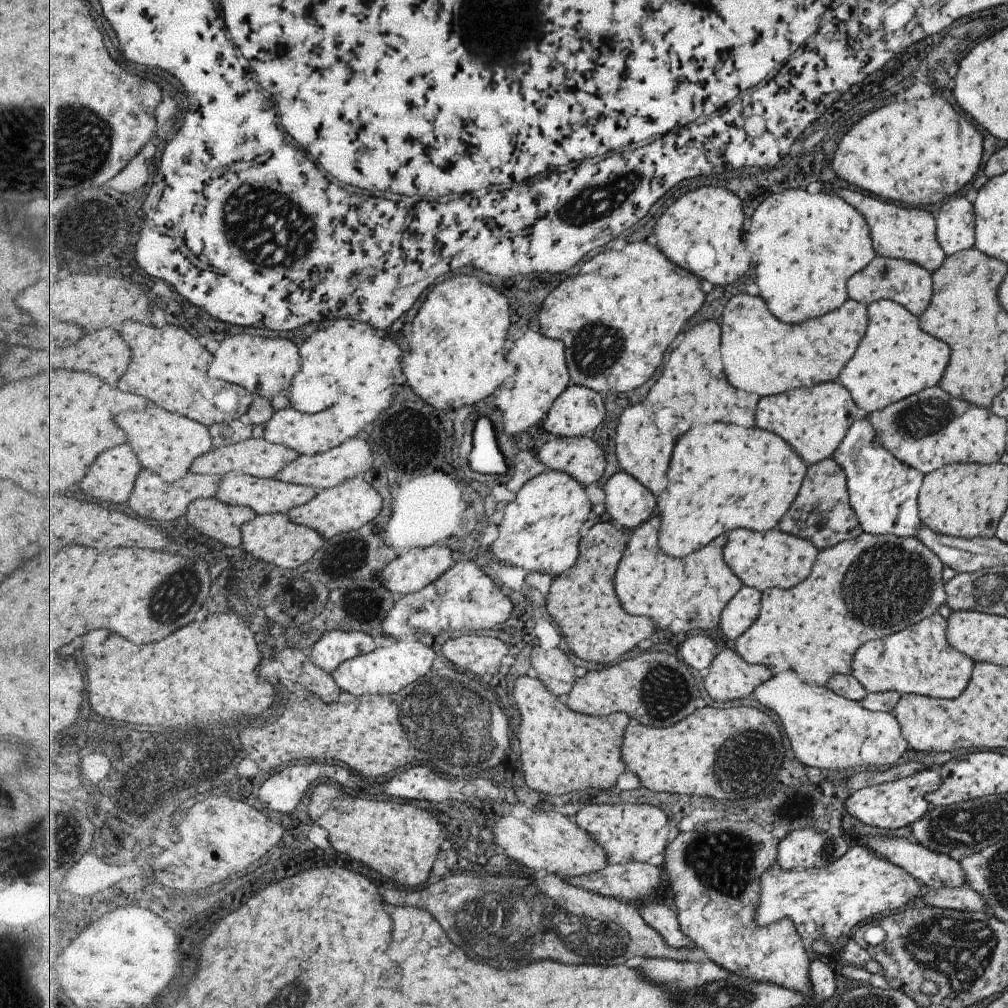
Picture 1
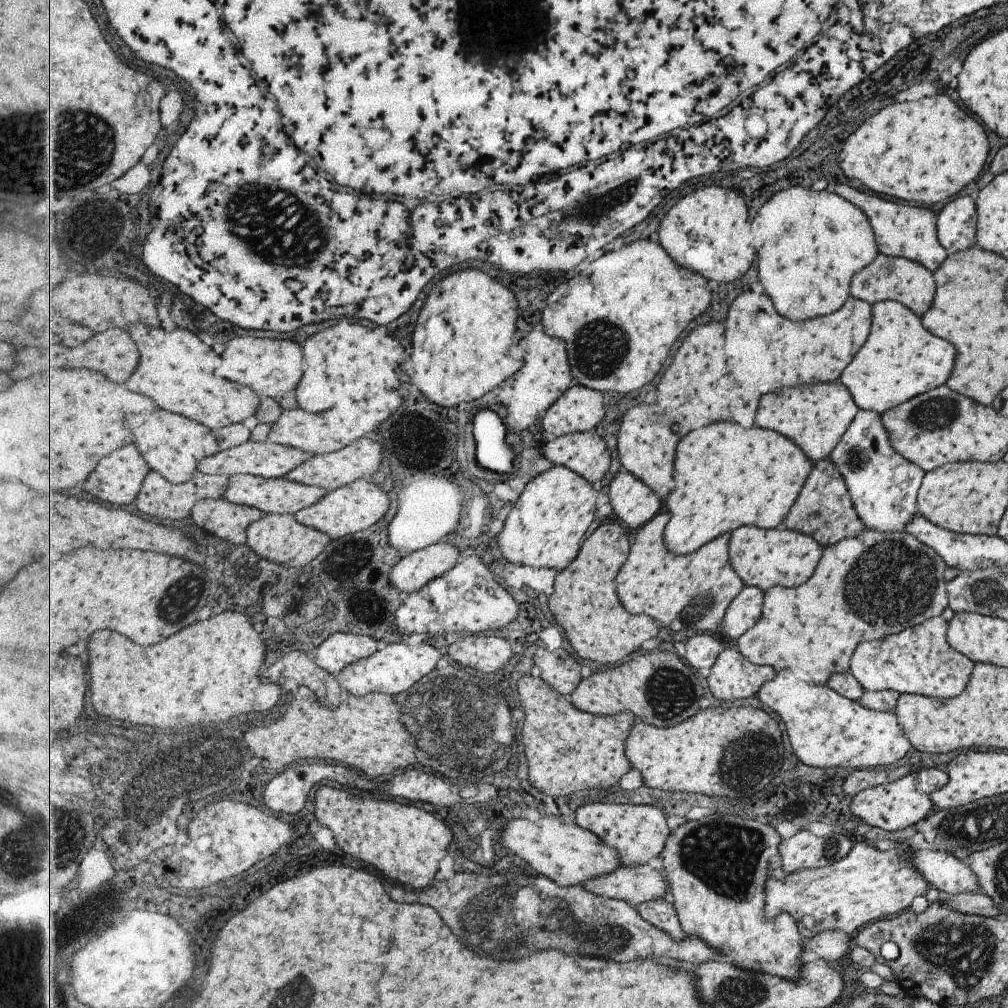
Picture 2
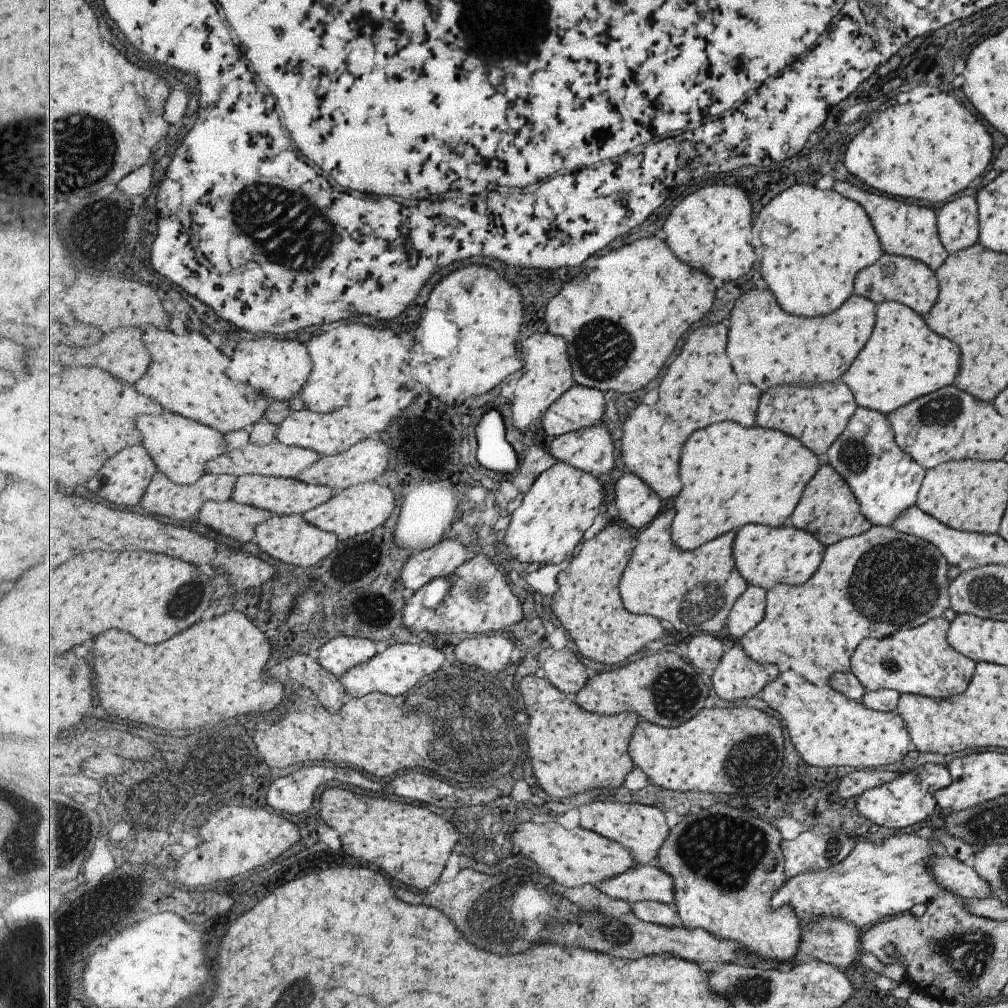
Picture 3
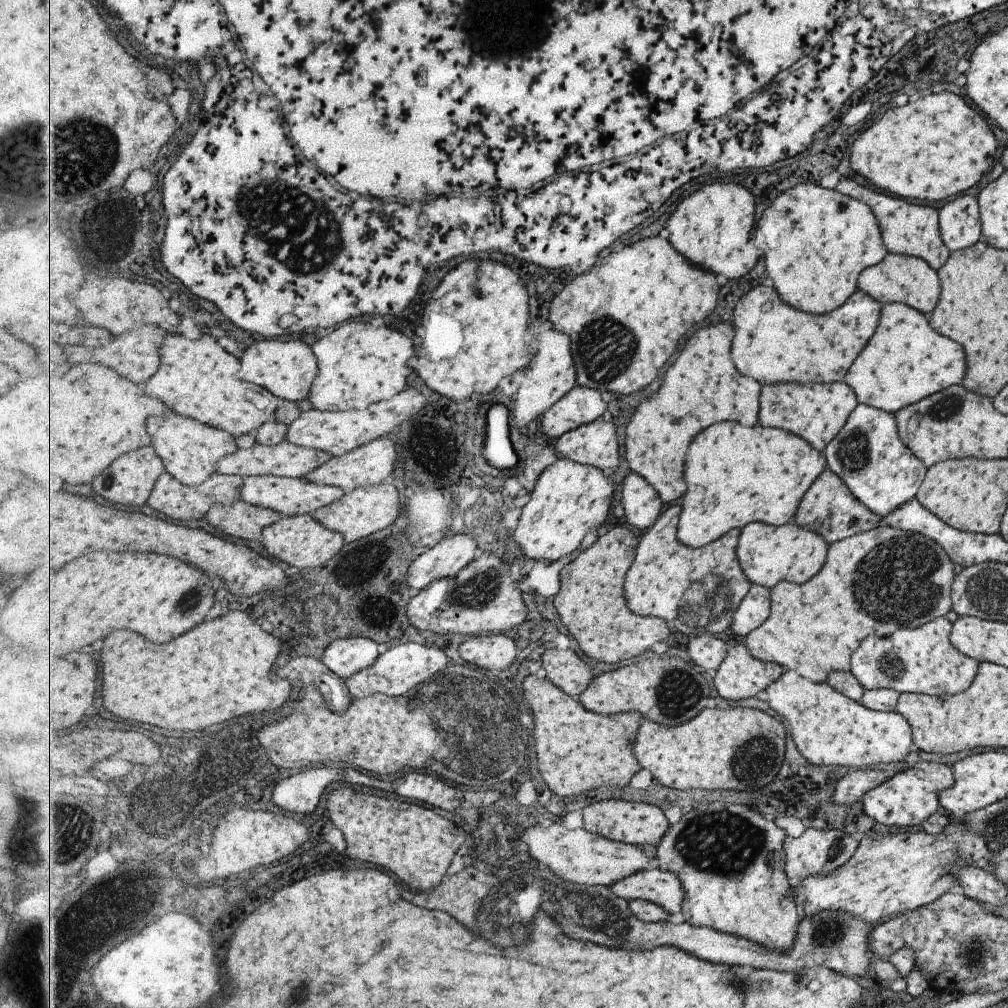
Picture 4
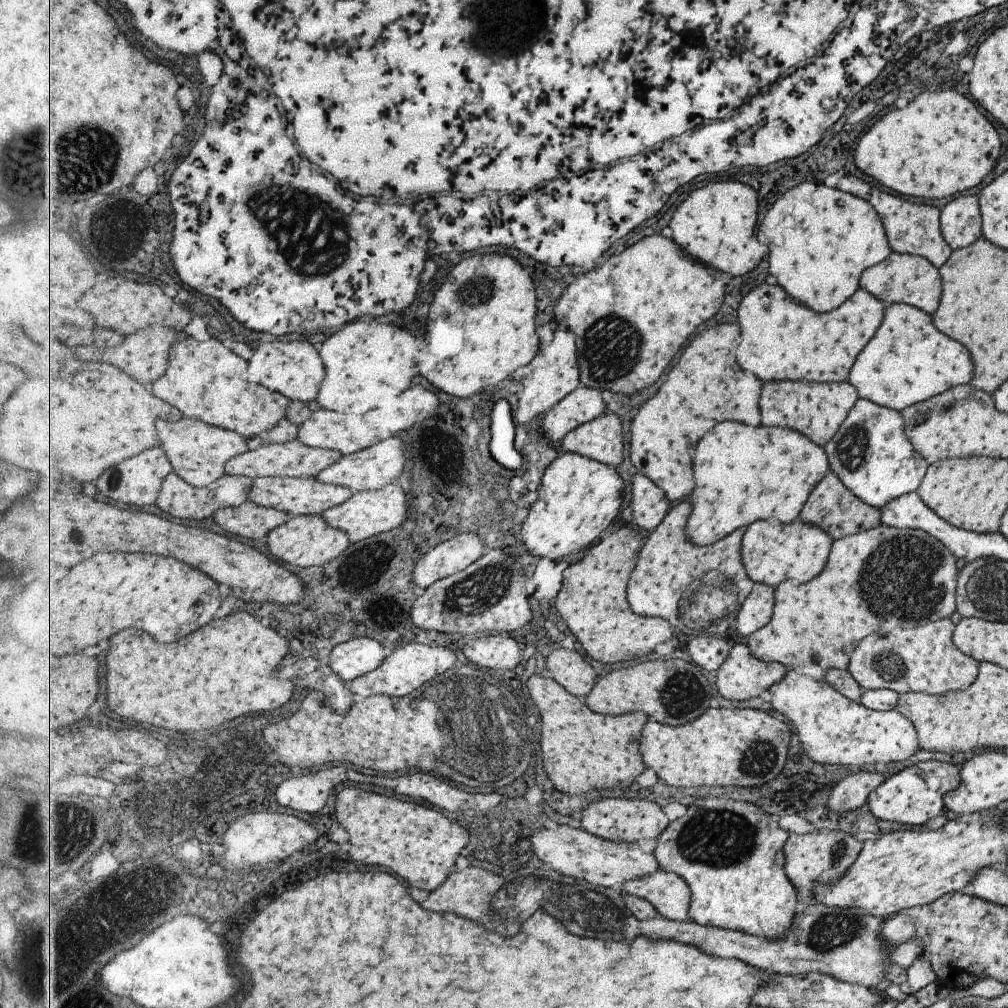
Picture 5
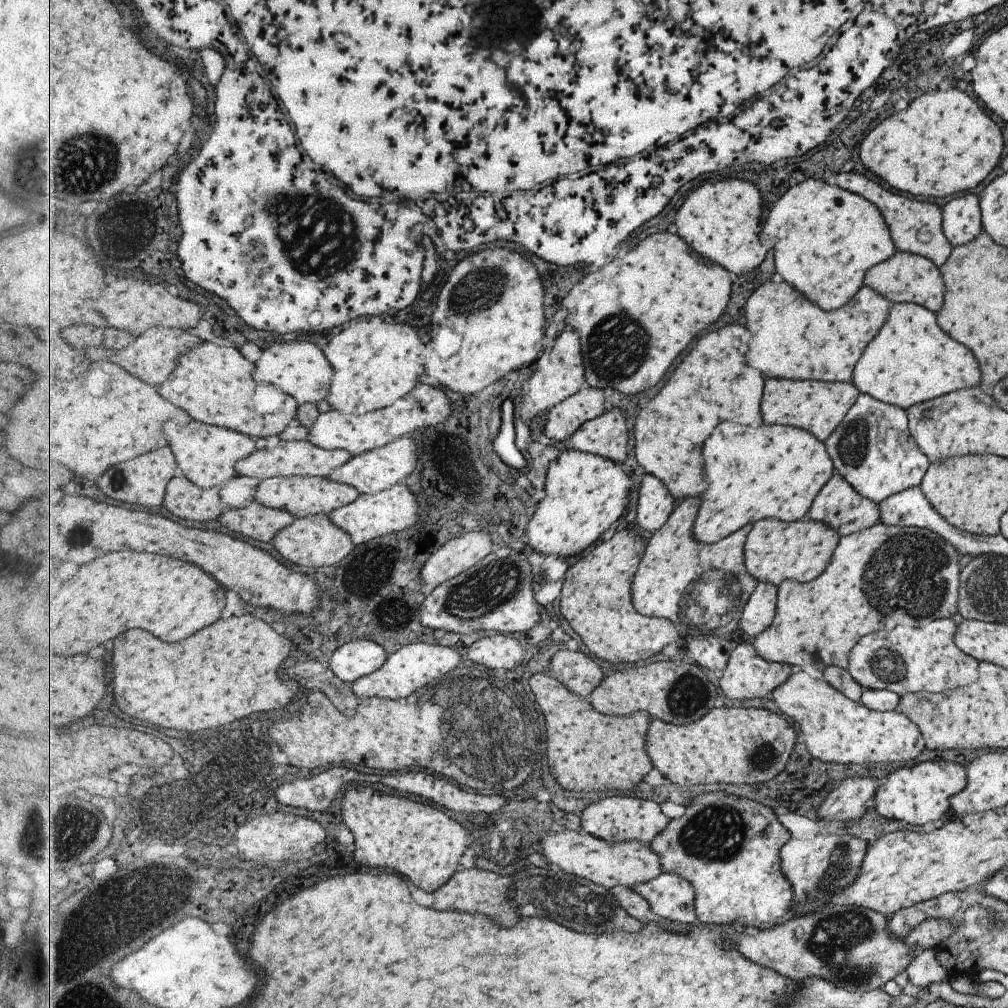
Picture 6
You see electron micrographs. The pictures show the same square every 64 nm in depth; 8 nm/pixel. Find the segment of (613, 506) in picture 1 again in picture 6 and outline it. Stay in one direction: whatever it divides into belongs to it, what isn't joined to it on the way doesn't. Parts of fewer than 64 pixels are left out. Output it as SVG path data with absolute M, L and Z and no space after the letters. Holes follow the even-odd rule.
M646 473L640 483L635 524L655 533L661 530L675 512L675 496L661 478Z

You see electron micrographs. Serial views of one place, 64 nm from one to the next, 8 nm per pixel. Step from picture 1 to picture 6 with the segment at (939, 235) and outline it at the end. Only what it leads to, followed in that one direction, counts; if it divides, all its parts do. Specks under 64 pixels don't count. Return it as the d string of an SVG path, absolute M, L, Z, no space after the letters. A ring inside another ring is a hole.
M957 196L941 209L941 230L952 247L973 240L982 231L978 197Z

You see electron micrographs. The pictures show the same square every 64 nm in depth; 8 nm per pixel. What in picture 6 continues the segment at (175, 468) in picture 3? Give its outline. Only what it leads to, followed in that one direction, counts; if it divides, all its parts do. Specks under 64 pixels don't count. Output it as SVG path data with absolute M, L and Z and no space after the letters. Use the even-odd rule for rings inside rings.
M192 420L184 426L167 421L163 433L173 452L179 473L203 489L220 488L239 475L238 464L258 451L256 441L243 432L220 426L209 426Z

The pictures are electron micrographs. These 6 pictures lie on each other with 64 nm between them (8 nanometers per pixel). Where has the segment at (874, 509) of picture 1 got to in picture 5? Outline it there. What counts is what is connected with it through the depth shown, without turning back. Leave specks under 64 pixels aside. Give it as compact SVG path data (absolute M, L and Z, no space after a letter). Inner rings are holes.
M867 398L855 401L837 432L827 440L824 450L830 462L830 472L838 475L859 500L878 511L893 498L915 491L928 466L907 440L900 411L877 406Z

